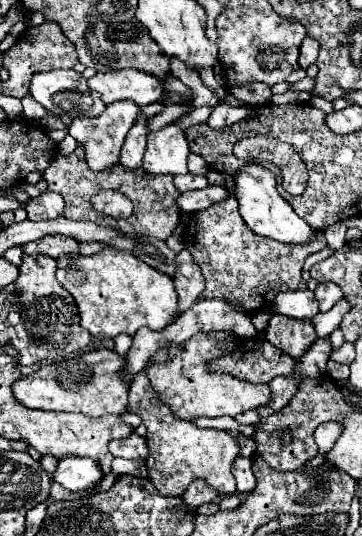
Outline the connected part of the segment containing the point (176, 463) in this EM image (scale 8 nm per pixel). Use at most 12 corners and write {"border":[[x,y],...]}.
{"border":[[145,371],[129,413],[147,427],[147,479],[181,497],[203,479],[235,493],[237,441],[177,419]]}

